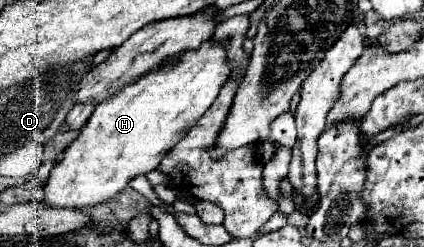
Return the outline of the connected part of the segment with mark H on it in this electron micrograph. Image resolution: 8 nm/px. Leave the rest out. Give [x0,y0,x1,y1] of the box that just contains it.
[43,41,229,209]

